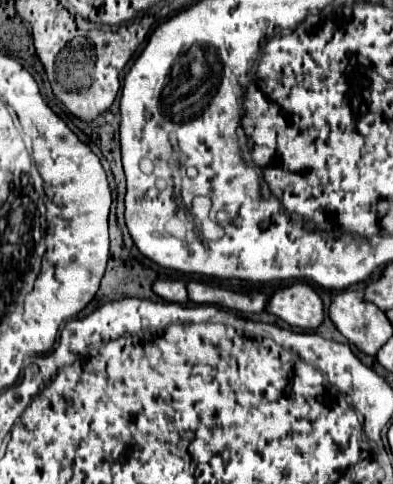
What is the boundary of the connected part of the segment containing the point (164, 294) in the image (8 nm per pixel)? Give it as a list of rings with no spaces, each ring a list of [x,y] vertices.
[[[158,278],[157,282],[153,284],[153,290],[167,302],[177,302],[177,304],[187,304],[189,302],[186,282],[180,278]]]

